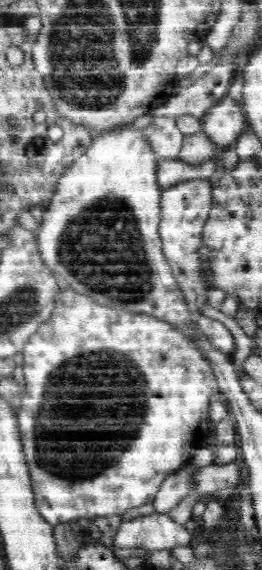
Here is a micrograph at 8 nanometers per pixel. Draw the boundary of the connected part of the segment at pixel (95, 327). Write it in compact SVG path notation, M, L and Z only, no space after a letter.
M63 286L50 318L29 338L22 354L26 384L18 414L23 454L30 469L34 505L41 516L52 526L62 524L63 521L77 519L77 517L121 516L127 509L151 504L163 480L189 465L197 449L209 443L208 437L212 423L209 417L209 398L219 393L218 380L214 375L210 360L202 355L201 344L198 340L186 335L185 329L179 328L175 323L167 323L165 319L145 315L142 312L126 309L119 311L117 308L109 309L106 305L101 307L90 296L79 295L79 292Z

